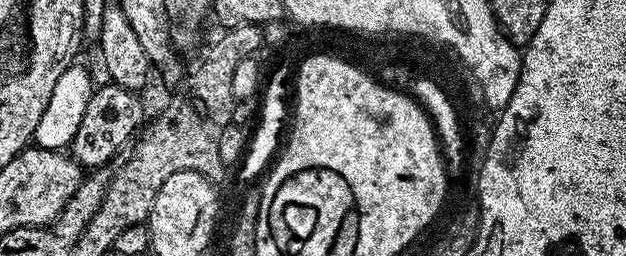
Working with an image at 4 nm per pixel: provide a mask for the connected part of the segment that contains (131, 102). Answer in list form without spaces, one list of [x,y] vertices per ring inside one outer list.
[[[107,84],[93,89],[92,98],[86,108],[82,122],[78,124],[77,134],[70,145],[71,157],[84,168],[100,168],[123,148],[128,137],[140,126],[144,118],[144,106],[140,103],[141,95],[135,90],[127,90],[115,84]]]

